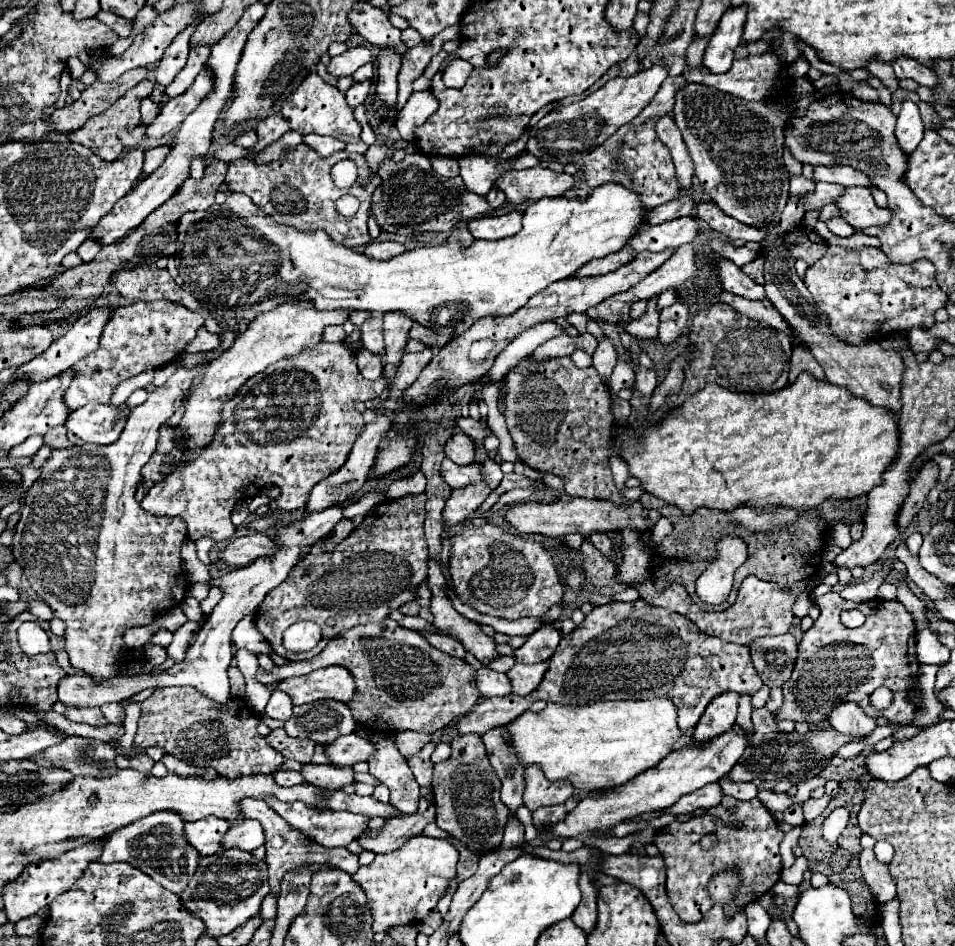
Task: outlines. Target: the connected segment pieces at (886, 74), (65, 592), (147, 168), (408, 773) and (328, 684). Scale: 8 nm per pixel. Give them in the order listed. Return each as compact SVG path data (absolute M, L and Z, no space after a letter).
M872 59L872 61L866 65L866 69L868 69L874 77L878 77L878 79L884 83L884 87L888 87L890 91L896 91L896 89L898 89L898 79L896 79L896 75L892 73L892 65L888 65L888 63L880 61L880 59Z
M178 369L168 381L166 385L162 387L156 387L148 399L134 407L128 421L126 421L126 427L120 435L120 439L112 445L92 445L92 443L86 443L86 445L74 445L74 447L68 447L68 449L54 449L50 453L50 457L44 461L44 465L40 467L40 477L32 483L32 487L28 489L26 493L26 505L20 509L20 521L16 523L14 527L14 543L12 543L12 553L14 553L14 559L16 563L24 565L24 575L26 579L30 581L30 587L38 593L38 597L42 601L46 601L52 611L54 611L54 617L62 619L66 623L66 651L70 655L70 663L78 669L84 669L88 671L94 679L110 679L114 677L118 671L116 671L116 661L120 661L122 653L126 651L126 645L122 641L122 635L126 629L130 627L140 627L140 625L146 625L146 623L152 623L156 615L168 611L170 607L176 607L184 601L186 597L186 585L188 585L188 577L186 577L186 571L182 569L182 559L180 559L180 547L182 547L182 541L186 539L186 525L180 517L156 517L148 511L144 511L140 507L140 503L134 499L134 493L136 493L136 487L140 483L140 469L148 463L150 455L154 453L156 449L156 443L158 443L158 429L162 423L166 423L174 411L180 407L194 375L198 371L186 371L186 369Z
M158 145L158 147L152 147L144 153L144 177L150 175L156 167L160 167L164 163L170 149L172 149L172 145Z
M390 737L376 739L376 757L370 757L368 765L370 773L390 789L390 805L402 813L416 813L420 785Z
M342 665L322 667L302 677L284 679L276 687L288 693L294 705L304 705L318 699L336 699L348 703L356 695L356 681Z

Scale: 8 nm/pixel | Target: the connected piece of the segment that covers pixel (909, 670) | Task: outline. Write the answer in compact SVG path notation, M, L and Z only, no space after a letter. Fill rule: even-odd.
M832 591L816 597L820 605L820 619L804 631L798 645L798 659L790 681L782 685L784 703L774 713L776 721L790 719L794 723L822 723L830 719L836 705L852 701L864 709L872 719L886 717L890 723L908 725L918 713L918 705L912 701L914 685L918 683L918 659L916 659L916 623L900 601L872 599L866 603L854 603ZM844 609L860 609L866 615L866 623L858 629L848 629L840 621ZM886 685L894 691L894 701L888 709L876 711L870 707L870 693Z

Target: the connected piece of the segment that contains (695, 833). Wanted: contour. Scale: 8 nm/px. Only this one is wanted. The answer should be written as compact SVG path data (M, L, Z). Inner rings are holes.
M726 795L720 801L720 805L708 809L706 815L692 817L684 823L672 821L670 825L658 829L654 845L660 849L666 861L666 893L670 905L685 923L698 923L712 907L709 893L706 893L706 883L712 877L712 873L720 871L724 865L740 865L744 887L740 889L740 897L736 897L736 905L728 905L728 909L724 909L726 917L730 919L736 911L742 911L746 905L754 903L760 895L770 891L780 879L782 859L778 845L782 839L784 831L778 827L778 821L760 799L738 801ZM730 805L736 805L738 813L730 813ZM714 817L720 817L724 825L714 825ZM706 831L714 831L718 835L720 843L714 849L706 850L700 847L700 837Z

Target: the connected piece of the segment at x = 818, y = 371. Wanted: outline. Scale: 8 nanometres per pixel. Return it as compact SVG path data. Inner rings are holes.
M794 345L792 347L792 357L790 357L790 381L794 381L798 377L798 373L808 371L814 377L824 379L824 371L818 365L818 361L814 359L814 355L810 353L810 349L806 345Z

